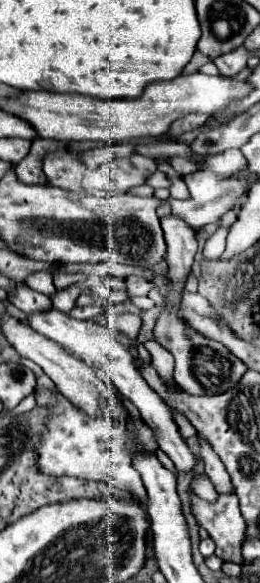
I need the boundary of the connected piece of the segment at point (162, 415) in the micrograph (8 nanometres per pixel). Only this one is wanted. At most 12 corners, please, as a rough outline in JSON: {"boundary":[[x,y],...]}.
{"boundary":[[60,310],[30,326],[126,396],[178,470],[196,456],[114,330]]}

